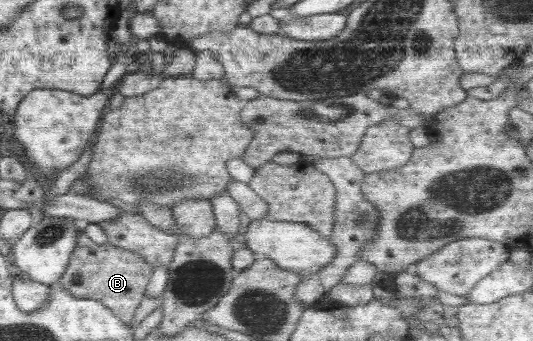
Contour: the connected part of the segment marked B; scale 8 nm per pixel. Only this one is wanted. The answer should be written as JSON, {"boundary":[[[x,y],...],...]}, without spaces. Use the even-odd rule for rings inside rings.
{"boundary":[[[82,229],[77,233],[77,245],[70,262],[59,278],[59,283],[74,297],[90,298],[102,302],[124,323],[130,324],[135,310],[146,294],[154,265],[146,262],[140,254],[110,243],[96,244]]]}

